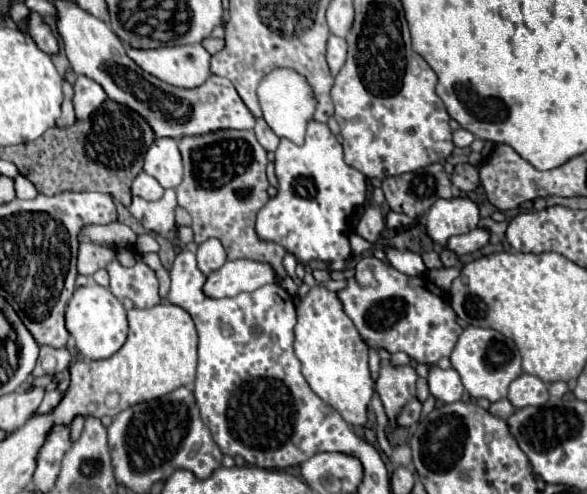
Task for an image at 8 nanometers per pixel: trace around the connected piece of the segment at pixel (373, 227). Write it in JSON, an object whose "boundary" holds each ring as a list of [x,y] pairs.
{"boundary":[[[376,206],[366,208],[356,232],[366,238],[368,242],[376,242],[380,238],[380,232],[384,230],[384,216],[380,214],[380,210]]]}

